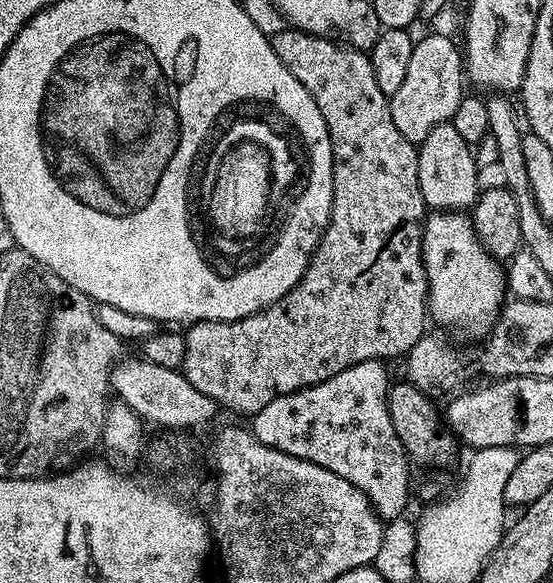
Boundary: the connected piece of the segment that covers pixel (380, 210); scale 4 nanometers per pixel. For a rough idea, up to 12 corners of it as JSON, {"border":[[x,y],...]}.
{"border":[[283,29],[332,145],[300,281],[185,328],[180,368],[253,417],[427,334],[418,148],[369,54]]}

